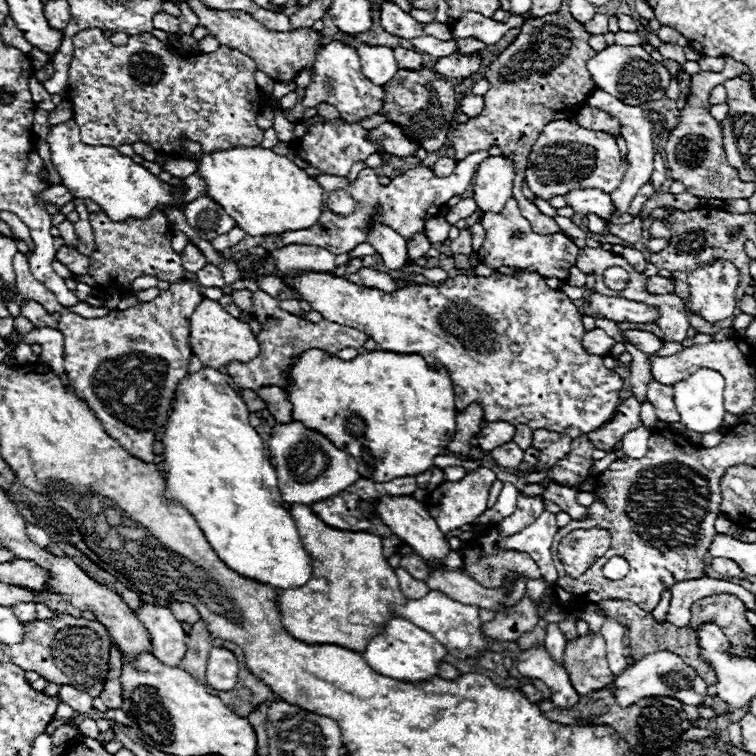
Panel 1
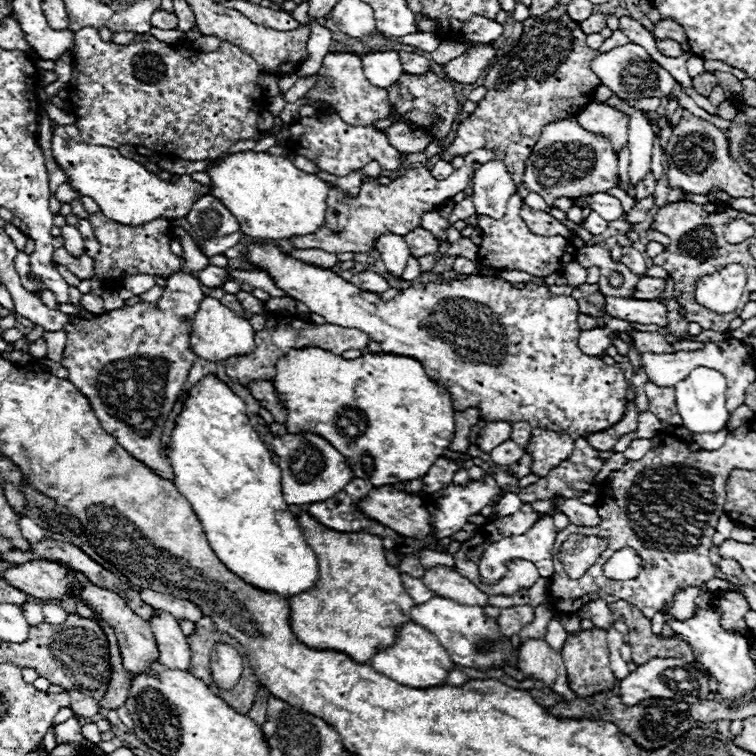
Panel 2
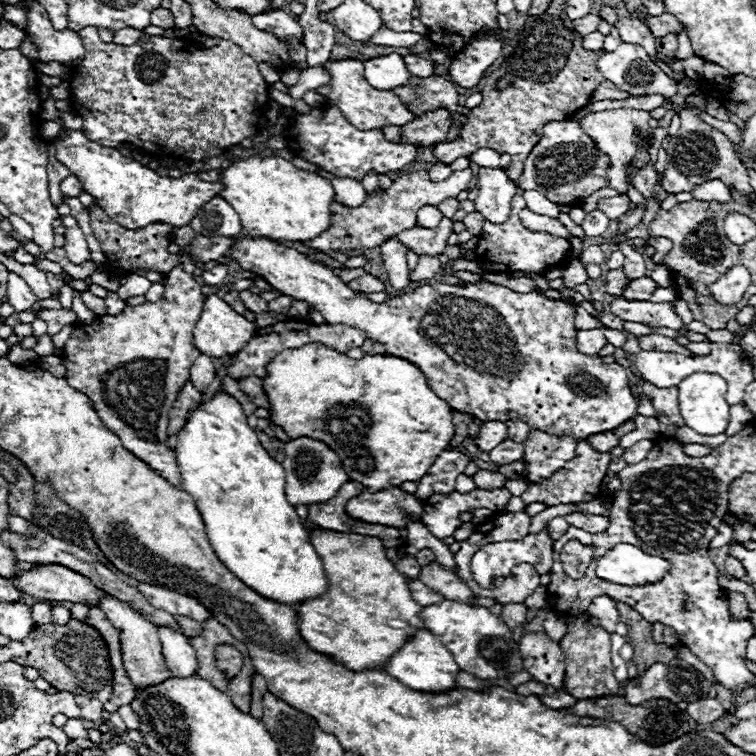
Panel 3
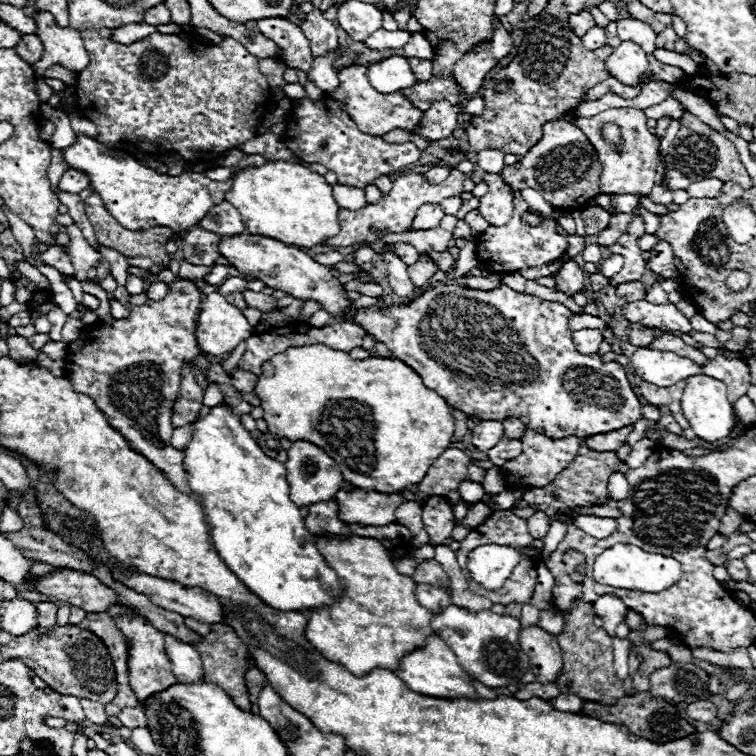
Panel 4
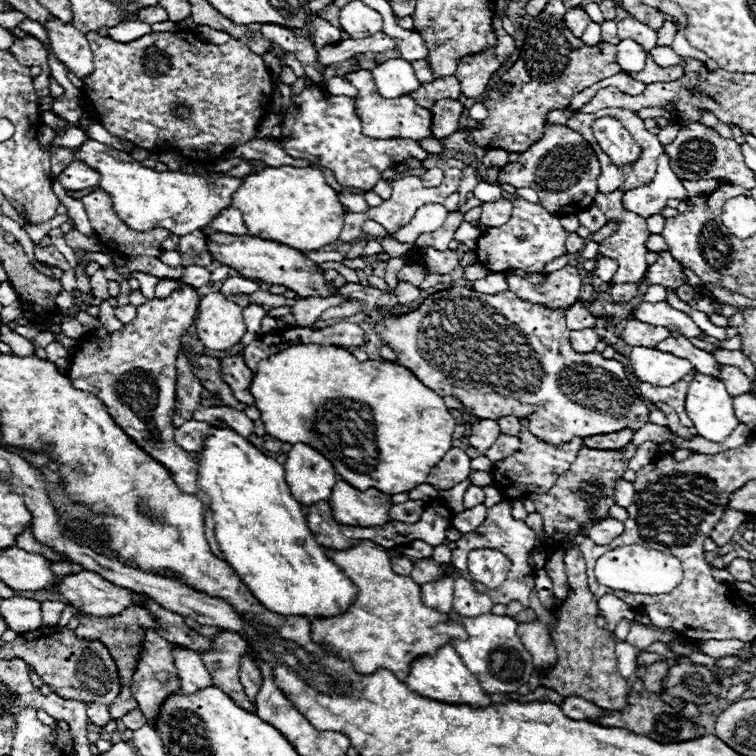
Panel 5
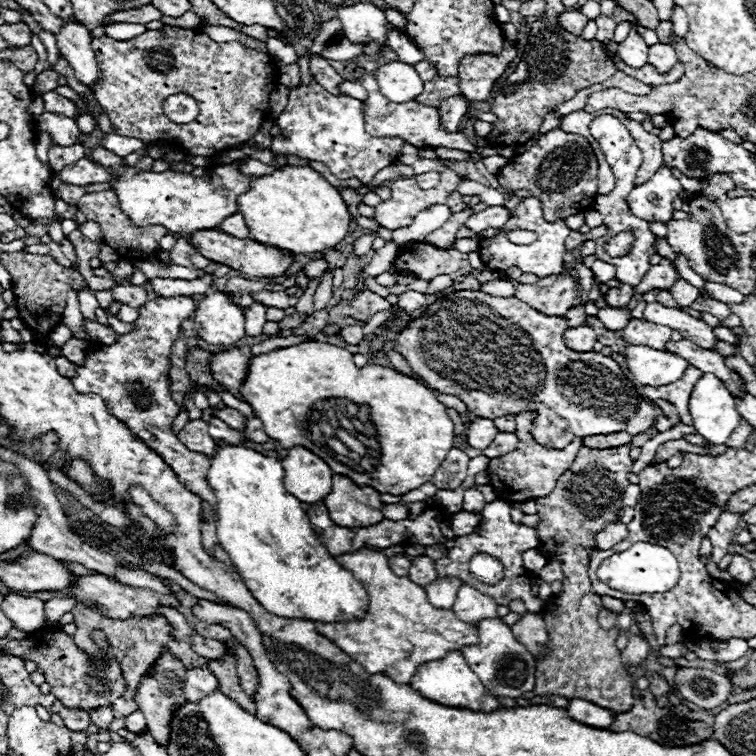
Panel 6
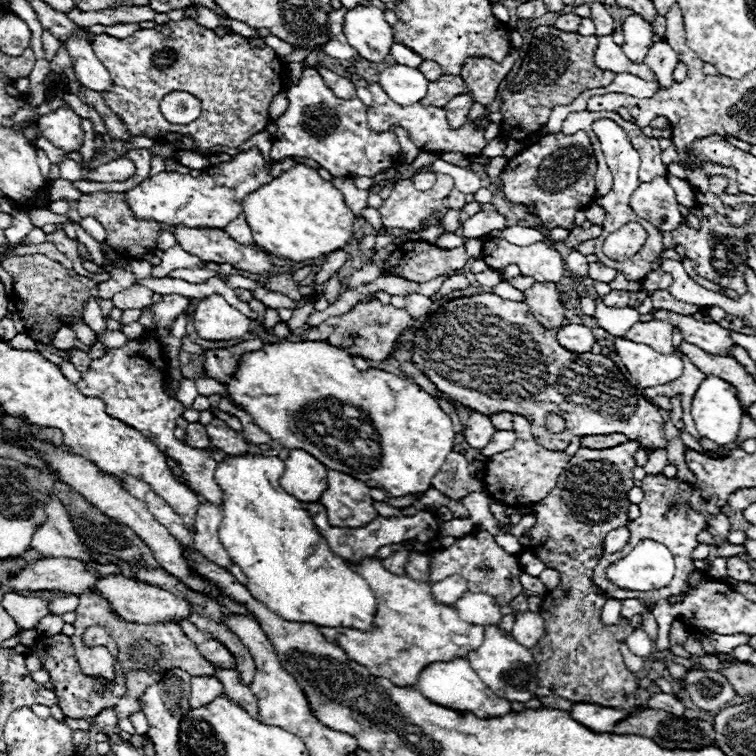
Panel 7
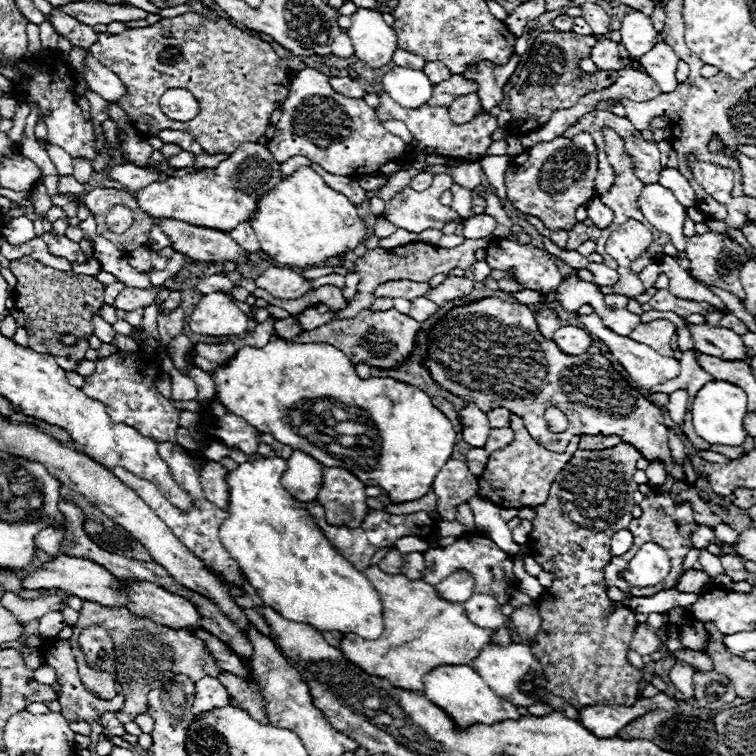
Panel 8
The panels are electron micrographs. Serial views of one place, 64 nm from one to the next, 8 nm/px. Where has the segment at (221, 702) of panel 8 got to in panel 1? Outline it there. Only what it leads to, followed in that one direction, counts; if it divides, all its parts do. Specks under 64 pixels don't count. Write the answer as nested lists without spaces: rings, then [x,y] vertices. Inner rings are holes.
[[[144,604],[136,616],[144,622],[144,626],[148,626],[154,656],[160,658],[160,662],[166,666],[178,666],[184,660],[188,648],[184,644],[186,634],[172,612],[162,606]]]

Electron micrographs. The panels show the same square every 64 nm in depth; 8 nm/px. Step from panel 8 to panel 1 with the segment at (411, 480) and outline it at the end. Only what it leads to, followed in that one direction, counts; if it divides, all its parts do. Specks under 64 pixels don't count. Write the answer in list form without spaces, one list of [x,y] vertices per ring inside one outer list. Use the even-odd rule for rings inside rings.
[[[308,350],[304,354],[298,354],[298,358],[294,358],[288,378],[292,380],[292,384],[286,386],[284,392],[288,394],[288,400],[292,402],[292,422],[304,422],[304,426],[312,426],[312,430],[320,430],[320,434],[328,434],[328,438],[332,438],[332,442],[336,442],[336,446],[340,446],[340,450],[348,452],[352,458],[360,458],[358,474],[360,474],[360,478],[368,478],[372,482],[390,482],[394,478],[418,476],[418,474],[430,470],[434,464],[434,458],[444,452],[448,442],[452,442],[452,434],[456,432],[456,408],[454,408],[452,382],[444,370],[432,370],[424,362],[424,358],[418,354],[396,354],[396,352],[384,352],[384,350],[376,352],[374,350],[374,352],[360,354],[354,360],[340,360],[338,356],[330,356],[320,350]]]

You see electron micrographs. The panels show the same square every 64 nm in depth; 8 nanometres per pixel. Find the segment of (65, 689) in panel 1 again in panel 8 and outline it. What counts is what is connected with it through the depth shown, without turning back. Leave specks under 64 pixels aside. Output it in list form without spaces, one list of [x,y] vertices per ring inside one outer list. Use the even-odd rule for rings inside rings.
[[[106,712],[106,714],[100,718],[100,724],[102,724],[102,728],[104,728],[108,734],[112,734],[112,736],[126,736],[126,734],[128,734],[128,732],[124,730],[124,724],[116,718],[114,712]]]

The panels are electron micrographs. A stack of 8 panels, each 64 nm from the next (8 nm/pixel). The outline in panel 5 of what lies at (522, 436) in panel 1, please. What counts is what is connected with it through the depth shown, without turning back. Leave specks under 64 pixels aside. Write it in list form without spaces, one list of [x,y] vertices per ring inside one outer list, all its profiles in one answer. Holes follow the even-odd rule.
[[[504,416],[504,418],[500,418],[498,426],[500,426],[500,432],[504,432],[504,434],[518,436],[518,432],[520,432],[520,422],[518,422],[516,416]]]

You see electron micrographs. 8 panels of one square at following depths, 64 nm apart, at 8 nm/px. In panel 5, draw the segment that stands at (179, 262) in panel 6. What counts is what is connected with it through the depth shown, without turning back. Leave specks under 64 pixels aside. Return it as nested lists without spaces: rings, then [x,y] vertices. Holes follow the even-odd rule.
[[[196,230],[192,234],[186,234],[178,240],[178,254],[180,254],[180,262],[182,266],[208,266],[212,264],[212,256],[206,250],[206,236],[202,230]]]

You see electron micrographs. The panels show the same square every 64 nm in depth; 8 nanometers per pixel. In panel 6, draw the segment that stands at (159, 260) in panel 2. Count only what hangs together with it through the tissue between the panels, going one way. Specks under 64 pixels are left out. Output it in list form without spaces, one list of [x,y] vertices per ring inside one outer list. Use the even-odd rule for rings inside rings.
[[[104,190],[104,192],[92,192],[92,194],[84,194],[80,200],[78,200],[78,208],[80,212],[88,218],[88,220],[94,220],[102,226],[102,234],[104,234],[104,242],[108,246],[112,246],[120,258],[126,258],[126,260],[132,260],[132,258],[142,258],[142,256],[150,256],[150,254],[156,254],[160,250],[158,242],[164,234],[168,234],[168,230],[164,226],[134,226],[130,222],[130,218],[120,210],[120,204],[118,204],[118,196],[112,192],[112,190]]]

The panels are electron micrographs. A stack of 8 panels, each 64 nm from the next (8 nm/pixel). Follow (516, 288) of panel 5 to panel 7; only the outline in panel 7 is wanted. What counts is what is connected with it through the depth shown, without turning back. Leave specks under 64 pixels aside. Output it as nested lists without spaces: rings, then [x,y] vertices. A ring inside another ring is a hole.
[[[534,284],[524,290],[526,304],[530,306],[536,320],[544,326],[544,330],[560,328],[564,322],[564,302],[562,292],[558,292],[556,284]]]

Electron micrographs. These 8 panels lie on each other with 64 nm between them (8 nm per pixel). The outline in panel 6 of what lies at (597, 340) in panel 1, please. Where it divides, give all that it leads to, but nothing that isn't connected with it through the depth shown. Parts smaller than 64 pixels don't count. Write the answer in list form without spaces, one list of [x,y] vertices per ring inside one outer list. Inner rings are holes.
[[[578,326],[578,328],[568,328],[564,332],[564,342],[570,350],[576,352],[590,352],[592,346],[596,344],[596,334],[590,326]]]

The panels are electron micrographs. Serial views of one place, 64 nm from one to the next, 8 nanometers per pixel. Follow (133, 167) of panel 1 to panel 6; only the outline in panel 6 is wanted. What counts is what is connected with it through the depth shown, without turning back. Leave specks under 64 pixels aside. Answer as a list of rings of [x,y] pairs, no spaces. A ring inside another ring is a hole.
[[[90,148],[90,156],[92,156],[92,160],[94,160],[96,164],[100,164],[100,166],[118,166],[118,164],[122,162],[120,156],[112,154],[112,152],[106,150],[106,148]],[[246,156],[232,164],[216,166],[204,176],[180,174],[172,170],[136,174],[134,168],[126,168],[120,178],[112,180],[112,184],[116,186],[114,192],[118,194],[120,208],[136,226],[160,224],[174,234],[188,234],[204,228],[216,228],[220,226],[220,222],[224,222],[224,218],[238,212],[236,198],[244,194],[244,190],[248,190],[252,180],[252,176],[244,176],[240,172],[240,166],[246,160],[250,158]]]

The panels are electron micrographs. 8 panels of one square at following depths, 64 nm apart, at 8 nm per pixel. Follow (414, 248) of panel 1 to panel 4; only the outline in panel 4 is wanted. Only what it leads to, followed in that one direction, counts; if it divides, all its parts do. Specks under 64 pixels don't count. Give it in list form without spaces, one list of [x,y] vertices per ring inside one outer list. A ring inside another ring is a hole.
[[[446,214],[440,222],[438,228],[434,230],[416,230],[416,232],[400,232],[400,234],[380,234],[382,242],[408,242],[412,244],[420,254],[430,254],[430,252],[444,252],[448,250],[448,240],[452,240],[452,232],[456,228],[458,218]]]

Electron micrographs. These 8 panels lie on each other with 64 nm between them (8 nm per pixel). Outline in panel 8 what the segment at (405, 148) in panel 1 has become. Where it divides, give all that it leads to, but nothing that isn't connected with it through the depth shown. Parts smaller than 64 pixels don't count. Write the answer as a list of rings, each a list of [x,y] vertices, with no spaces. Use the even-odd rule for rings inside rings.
[[[468,94],[464,98],[456,98],[456,102],[452,102],[450,106],[450,118],[458,124],[462,122],[470,122],[474,120],[474,116],[480,114],[480,98],[476,94]]]

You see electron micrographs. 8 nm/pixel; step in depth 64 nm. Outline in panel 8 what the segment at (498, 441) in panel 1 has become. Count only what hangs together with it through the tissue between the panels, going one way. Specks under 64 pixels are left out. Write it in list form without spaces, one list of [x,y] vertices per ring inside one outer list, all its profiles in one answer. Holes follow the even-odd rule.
[[[466,404],[458,414],[462,422],[464,442],[468,442],[472,448],[484,448],[492,430],[486,414],[476,404]]]

